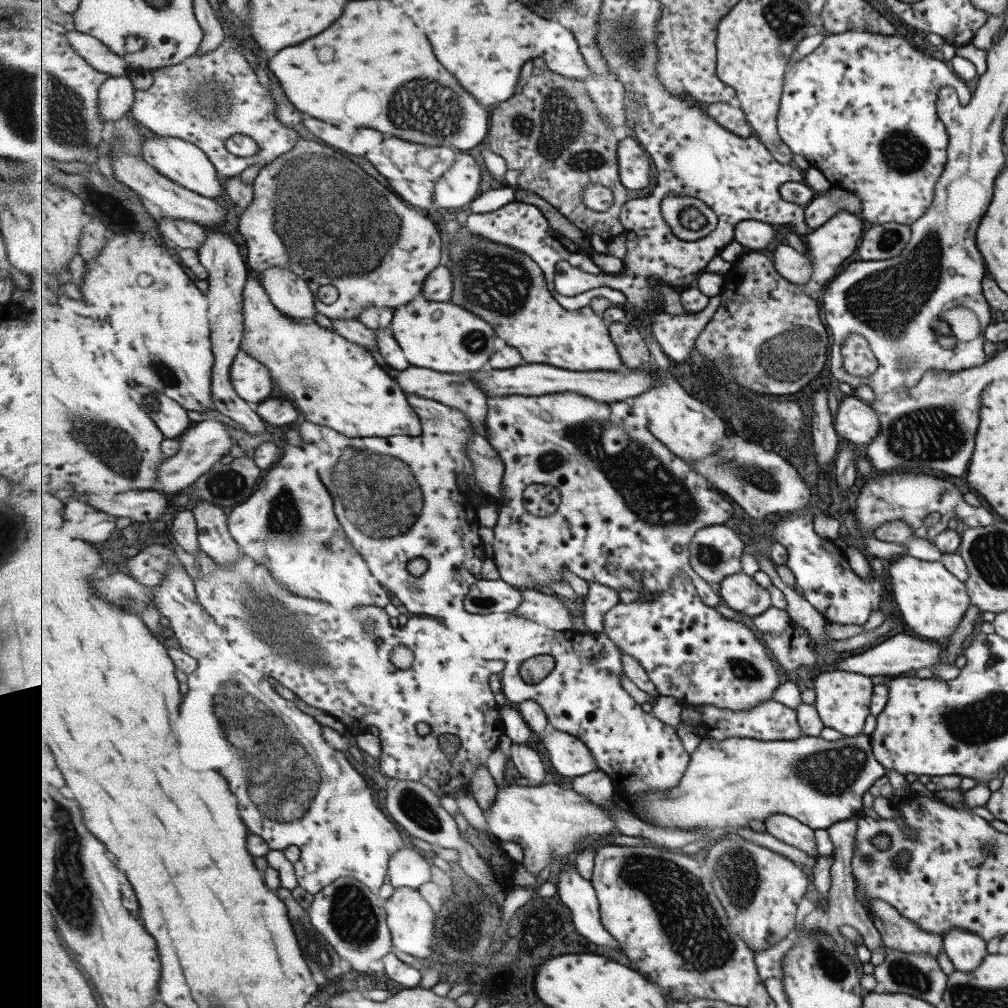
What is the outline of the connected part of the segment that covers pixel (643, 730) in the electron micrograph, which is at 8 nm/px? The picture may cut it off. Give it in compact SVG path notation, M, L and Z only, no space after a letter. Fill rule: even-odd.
M494 612L491 614L465 614L465 616L461 616L463 620L465 620L465 638L477 638L477 642L471 642L471 644L479 644L479 654L483 656L483 658L497 658L497 660L503 660L506 662L506 668L501 673L501 683L503 683L503 692L509 698L511 705L517 705L521 702L526 701L535 701L543 707L545 713L547 713L548 722L558 731L565 731L569 734L575 735L577 738L580 738L588 747L589 750L592 750L592 755L595 757L596 763L598 764L598 768L600 768L600 772L606 773L613 783L615 783L616 793L622 794L628 800L642 800L648 792L653 792L654 790L671 790L672 788L679 787L679 783L682 782L683 776L687 773L688 766L690 765L690 760L692 755L688 754L685 751L685 746L683 746L683 742L681 742L681 738L679 738L677 734L677 729L665 724L665 722L659 720L659 718L655 718L653 714L650 712L648 714L645 713L645 710L641 708L641 704L637 704L635 702L635 698L623 688L623 682L621 682L621 675L623 675L623 658L621 658L621 651L616 646L616 643L609 639L609 635L605 632L594 633L594 632L580 632L579 630L571 629L564 631L555 631L547 626L543 627L536 622L531 620L527 620L526 618L520 617L515 614L515 612ZM537 655L551 655L556 660L556 667L539 683L537 684L527 684L525 680L521 680L521 674L519 674L519 670L521 670L521 663L525 662L525 660L529 660L529 658L533 658Z

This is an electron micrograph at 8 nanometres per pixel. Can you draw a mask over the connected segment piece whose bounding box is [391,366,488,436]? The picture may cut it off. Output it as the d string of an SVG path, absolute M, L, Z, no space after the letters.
M411 366L407 370L394 369L391 374L395 374L395 380L403 386L406 394L418 394L423 398L435 399L437 402L445 404L445 406L462 410L473 424L475 433L479 433L479 436L484 434L484 424L488 417L488 399L486 390L483 390L475 379L463 376L464 373L442 373L416 366Z

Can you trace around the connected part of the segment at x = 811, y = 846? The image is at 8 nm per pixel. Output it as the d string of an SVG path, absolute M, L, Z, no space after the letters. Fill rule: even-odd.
M777 813L767 818L764 824L766 830L773 836L787 841L787 844L799 847L799 850L817 858L813 829L799 822L794 816Z

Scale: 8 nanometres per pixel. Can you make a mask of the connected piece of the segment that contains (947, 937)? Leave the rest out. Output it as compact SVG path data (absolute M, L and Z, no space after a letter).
M950 928L941 938L941 944L953 968L960 971L972 971L987 954L985 941L975 933Z

